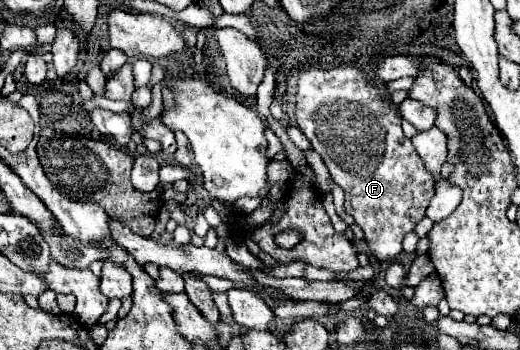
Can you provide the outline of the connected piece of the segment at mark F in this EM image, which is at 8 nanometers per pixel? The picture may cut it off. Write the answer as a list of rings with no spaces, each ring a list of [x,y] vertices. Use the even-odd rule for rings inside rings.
[[[338,65],[334,69],[306,69],[298,75],[296,93],[296,121],[298,129],[308,137],[312,149],[326,163],[332,179],[346,193],[346,213],[362,227],[366,245],[376,259],[394,259],[402,251],[406,233],[424,219],[426,207],[434,195],[436,177],[424,167],[412,141],[402,133],[396,107],[386,93],[386,85],[372,81],[366,71],[354,65]]]

